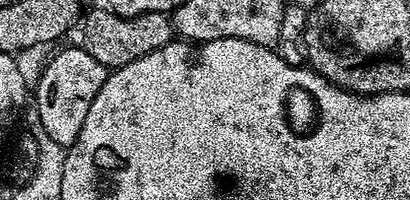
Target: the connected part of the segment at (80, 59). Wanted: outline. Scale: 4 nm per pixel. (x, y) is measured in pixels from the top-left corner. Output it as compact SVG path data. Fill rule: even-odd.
M82 46L62 49L45 66L40 81L34 84L34 100L36 96L39 127L46 134L50 134L54 142L70 146L78 138L82 122L86 122L86 114L90 114L90 102L98 98L98 90L102 90L109 71L110 69L102 66L102 62L98 62L98 58L93 58Z

